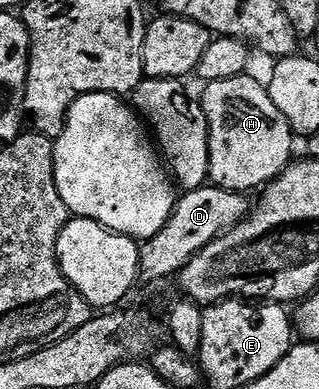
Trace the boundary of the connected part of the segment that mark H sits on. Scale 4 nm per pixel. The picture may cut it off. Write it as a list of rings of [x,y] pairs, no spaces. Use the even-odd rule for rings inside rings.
[[[247,74],[236,78],[224,78],[220,82],[212,82],[200,92],[202,109],[208,122],[208,138],[210,139],[210,179],[209,183],[216,188],[229,192],[253,193],[261,190],[275,180],[285,168],[292,163],[290,155],[294,152],[296,137],[288,126],[288,118],[276,110],[276,102],[272,102],[270,89],[265,83],[253,80]]]

